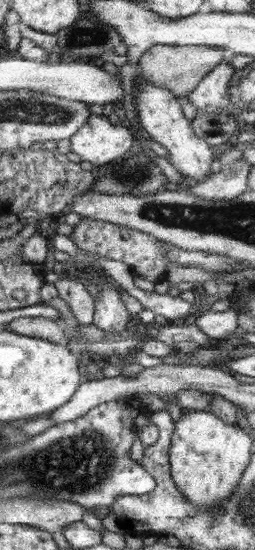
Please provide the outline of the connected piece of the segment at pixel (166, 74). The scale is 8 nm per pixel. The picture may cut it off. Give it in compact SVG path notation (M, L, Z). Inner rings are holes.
M164 46L150 48L139 60L140 74L150 82L162 88L170 89L177 97L188 96L198 85L226 60L229 53L222 48L212 46Z

